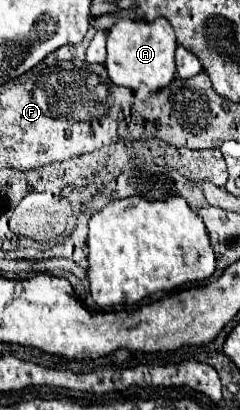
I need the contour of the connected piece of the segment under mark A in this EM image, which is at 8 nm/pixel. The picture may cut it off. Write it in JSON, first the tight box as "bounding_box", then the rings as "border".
{"bounding_box":[104,19,176,91],"border":[[[120,19],[108,31],[106,51],[108,55],[106,55],[104,67],[108,71],[108,77],[116,85],[128,87],[132,91],[144,85],[150,91],[158,91],[160,87],[166,87],[174,79],[176,37],[174,37],[174,29],[166,19],[156,19],[156,21]]]}

